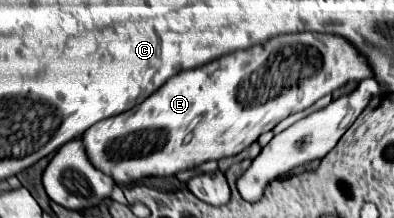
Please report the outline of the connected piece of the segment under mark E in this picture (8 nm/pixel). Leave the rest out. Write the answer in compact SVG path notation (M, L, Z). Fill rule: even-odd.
M281 34L247 50L223 56L209 66L189 70L173 76L157 94L151 94L141 106L117 116L97 122L81 136L91 164L117 184L129 184L147 176L173 176L181 170L195 168L207 160L221 160L239 154L253 144L263 132L271 130L283 118L309 108L313 102L345 86L347 82L361 82L373 76L367 58L347 40L333 34Z

